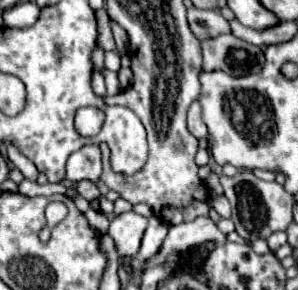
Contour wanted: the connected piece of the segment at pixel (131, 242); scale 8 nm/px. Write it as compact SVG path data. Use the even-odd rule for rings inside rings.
M134 211L122 213L112 219L108 235L114 239L114 245L116 245L116 251L120 257L136 255L136 251L140 249L140 241L146 231L146 225L148 225L146 217L136 215Z

